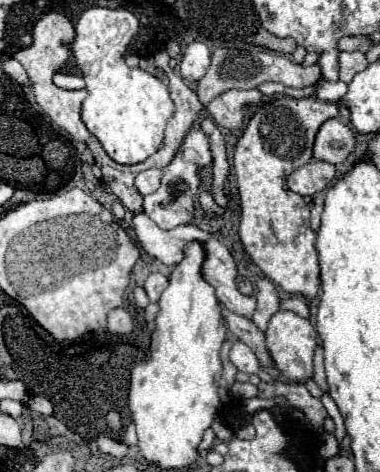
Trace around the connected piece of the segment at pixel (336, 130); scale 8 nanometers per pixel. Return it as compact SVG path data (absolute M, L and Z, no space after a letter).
M326 119L316 133L312 159L336 165L344 161L354 151L354 147L356 139L350 127L346 127L338 119Z

